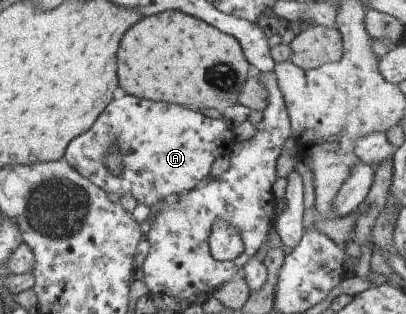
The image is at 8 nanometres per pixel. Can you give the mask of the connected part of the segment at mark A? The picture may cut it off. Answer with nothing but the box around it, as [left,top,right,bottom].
[63,94,235,207]

